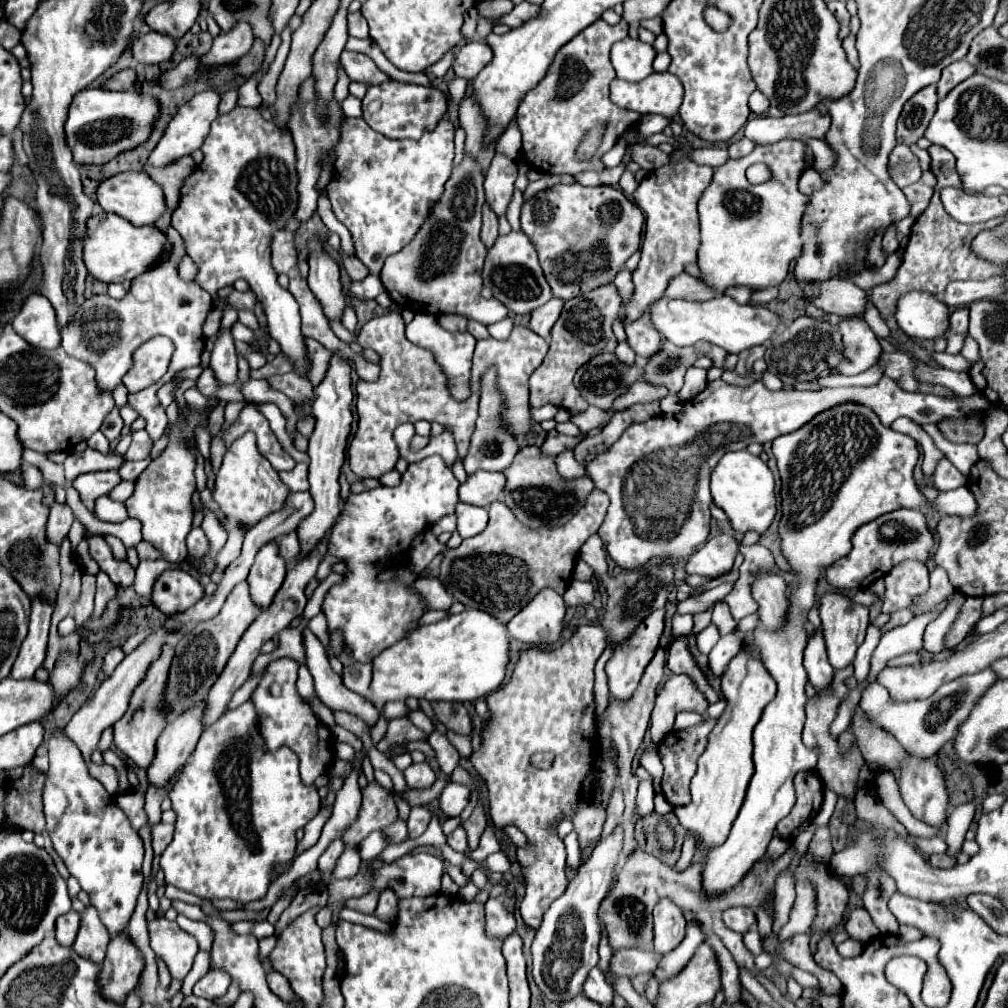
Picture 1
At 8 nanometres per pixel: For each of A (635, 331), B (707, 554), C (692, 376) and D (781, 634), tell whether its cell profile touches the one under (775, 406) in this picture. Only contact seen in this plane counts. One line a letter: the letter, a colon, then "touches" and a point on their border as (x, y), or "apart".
A: apart
B: touches (697, 550)
C: touches (697, 394)
D: touches (832, 407)

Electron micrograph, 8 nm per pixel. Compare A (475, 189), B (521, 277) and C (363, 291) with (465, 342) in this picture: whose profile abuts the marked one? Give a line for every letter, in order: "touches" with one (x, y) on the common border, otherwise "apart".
A: touches (426, 313)
B: apart
C: apart

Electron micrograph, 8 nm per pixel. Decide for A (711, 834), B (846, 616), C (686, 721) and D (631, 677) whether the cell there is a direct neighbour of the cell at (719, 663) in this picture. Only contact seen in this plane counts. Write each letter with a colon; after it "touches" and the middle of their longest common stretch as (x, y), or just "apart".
A: touches (733, 658)
B: apart
C: apart
D: apart

